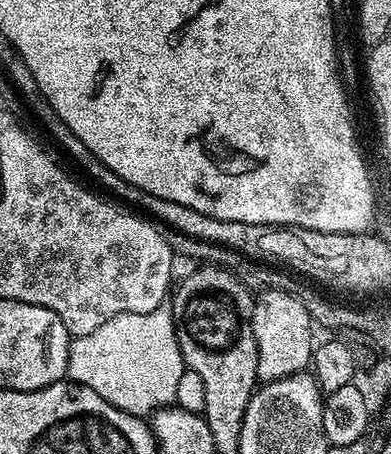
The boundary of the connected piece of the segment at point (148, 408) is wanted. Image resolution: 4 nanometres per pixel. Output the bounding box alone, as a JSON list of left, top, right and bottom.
[67,306,184,417]

